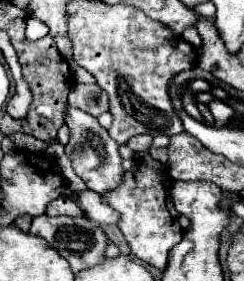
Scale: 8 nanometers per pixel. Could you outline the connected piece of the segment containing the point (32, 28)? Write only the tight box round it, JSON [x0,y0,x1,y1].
[26,17,48,41]

